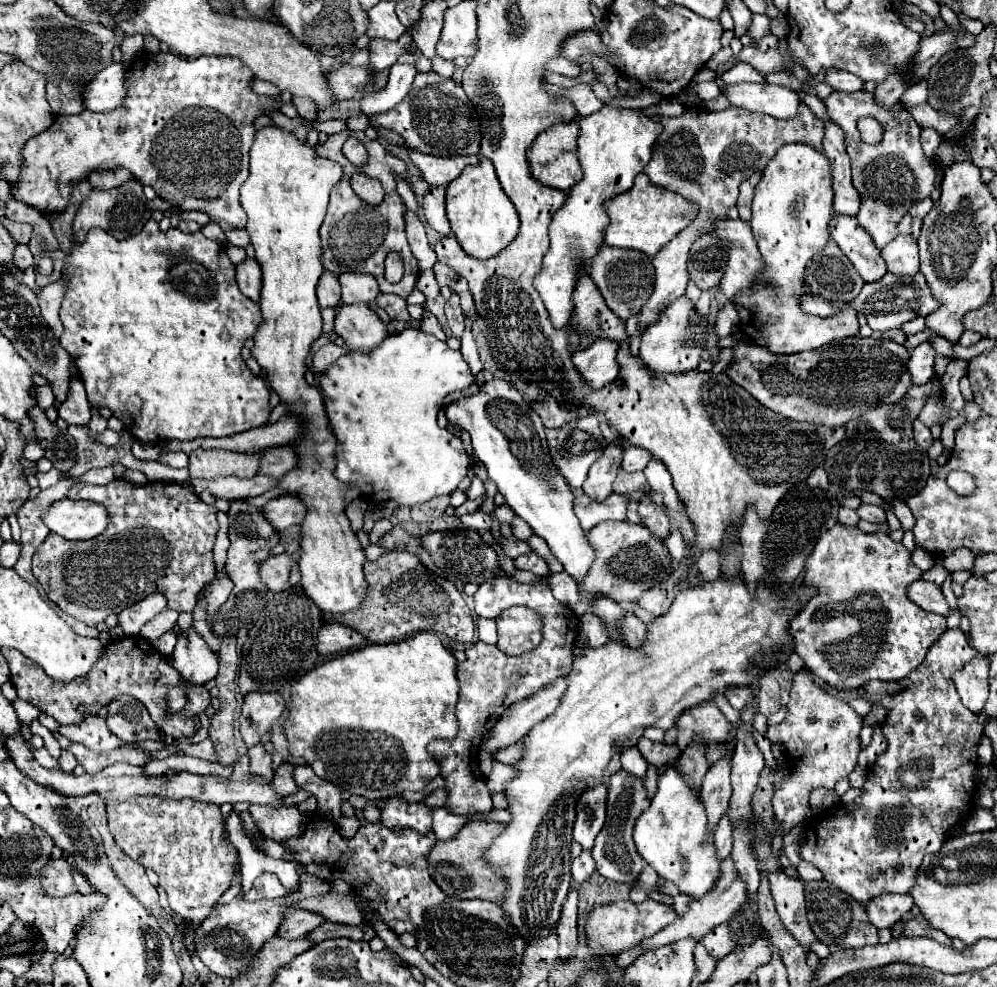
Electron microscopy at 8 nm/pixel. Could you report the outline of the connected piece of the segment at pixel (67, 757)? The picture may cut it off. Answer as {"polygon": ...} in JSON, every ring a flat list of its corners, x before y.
{"polygon":[[63,750,61,756,59,756,59,766,61,766,63,772,73,772,73,768,77,766,77,760,69,750]]}

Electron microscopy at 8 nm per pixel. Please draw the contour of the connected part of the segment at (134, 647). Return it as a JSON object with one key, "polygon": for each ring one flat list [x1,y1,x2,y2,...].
{"polygon":[[123,636,123,638,109,642,103,648,103,656,99,658,99,662,85,676,75,678,71,682,57,682,49,678,39,664,19,654,19,650,7,648,1,652,9,664,10,682,15,687,17,696,35,704,41,712,53,716,59,724,83,722,85,714,77,710,79,706,85,706,87,712,97,714,97,710,107,706,111,698,117,698,119,694,131,694,147,706,153,722,157,726,163,726,165,736,181,738,181,736,193,736,195,728,193,728,191,718,201,716,211,700,205,686,195,686,195,690,191,690,191,702,187,702,187,710,183,710,183,714,175,714,175,718,171,720,163,718,163,714,167,712,167,702,165,702,167,686,173,686,175,682,179,682,179,676,175,674,175,668,169,664,169,660,161,652,157,652,151,642,147,642,141,636,133,636,133,638]]}

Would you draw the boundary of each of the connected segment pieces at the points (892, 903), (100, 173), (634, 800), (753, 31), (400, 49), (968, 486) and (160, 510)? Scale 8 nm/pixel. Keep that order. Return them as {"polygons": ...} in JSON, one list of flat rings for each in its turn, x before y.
{"polygons":[[[883,894,867,904,867,914,877,928,891,928,899,922,909,910,913,902,909,894]],[[115,168,115,170,91,170,87,174,87,180,91,182,93,188,99,188,99,190,111,190,127,180,131,180,131,172,125,170,125,168]],[[625,770,611,776,609,796,607,796,607,822,603,830,599,832,595,846,593,846,593,860,597,864,597,872,613,882,619,884,631,884,639,878,647,862,639,856,635,842,633,842,633,826,639,818,639,814,649,806,647,790,641,782,637,782,635,776,627,774]],[[753,14,752,23,747,31,753,42,759,42,765,35,770,33,770,19,768,16,766,14]],[[409,30,397,42,389,42,389,40,381,40,381,38,371,38,371,42,367,46,367,50,369,50,369,68,383,70,383,68,393,66,397,62,397,58,407,52,411,42,413,42,413,38,411,38]],[[951,472,947,476,947,484,957,492,957,494,971,494,975,490,975,484,973,484,973,478,967,474,967,472]],[[113,480,105,486,87,484,87,490,95,490,95,498,99,498,99,504,105,506,109,514,107,530,91,540,75,542,49,534,33,556,33,576,43,588,49,588,53,582,53,602,63,612,85,622,87,626,97,626,109,614,119,614,127,606,133,606,153,592,163,592,167,596,169,608,177,612,193,612,197,594,207,582,211,582,215,574,213,544,219,530,219,510,213,504,205,504,185,486,169,482,149,482,145,486,135,486,127,480]]]}

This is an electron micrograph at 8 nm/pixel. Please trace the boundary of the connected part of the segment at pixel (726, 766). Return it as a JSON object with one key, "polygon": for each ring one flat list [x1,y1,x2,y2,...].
{"polygon":[[721,758,719,764,709,768,709,772,705,774,703,786,701,786,699,800,707,812,707,830,709,832,713,832,717,828,721,816,729,808,729,798,731,798,729,770,731,770,729,758]]}

